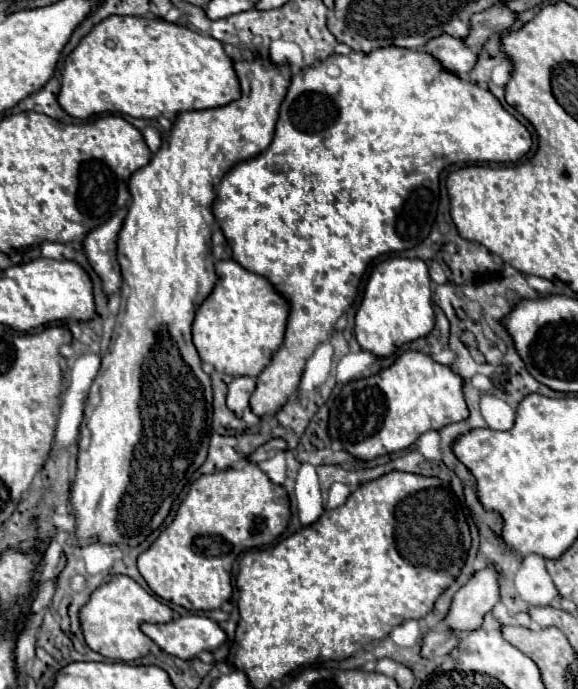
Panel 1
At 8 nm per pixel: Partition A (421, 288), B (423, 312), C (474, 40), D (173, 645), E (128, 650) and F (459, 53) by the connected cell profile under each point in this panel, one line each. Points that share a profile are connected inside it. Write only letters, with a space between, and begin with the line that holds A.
A B
C
D
E
F

